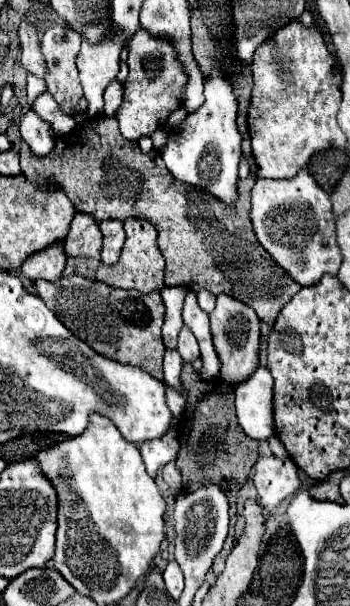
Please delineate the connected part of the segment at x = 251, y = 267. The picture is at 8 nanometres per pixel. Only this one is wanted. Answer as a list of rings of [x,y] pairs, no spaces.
[[[96,117],[94,129],[90,125],[78,125],[72,133],[60,135],[56,139],[56,147],[46,157],[32,155],[32,151],[22,143],[20,167],[22,167],[22,175],[34,185],[54,185],[66,191],[76,211],[92,215],[98,223],[104,219],[124,221],[128,217],[140,217],[150,221],[158,231],[158,249],[166,259],[166,271],[164,271],[166,285],[182,285],[196,293],[200,289],[206,289],[212,295],[226,293],[252,307],[260,317],[260,321],[268,323],[270,327],[274,325],[276,315],[288,303],[288,299],[292,299],[292,295],[302,289],[294,279],[290,279],[290,275],[286,275],[274,263],[274,259],[260,247],[254,235],[248,213],[250,213],[250,191],[256,181],[256,175],[238,179],[236,183],[238,199],[236,203],[232,203],[232,207],[228,207],[228,203],[220,203],[220,199],[212,199],[206,191],[200,191],[198,187],[188,187],[186,183],[172,179],[172,173],[166,169],[166,165],[160,159],[160,151],[142,153],[138,143],[132,143],[120,135],[116,117]]]

